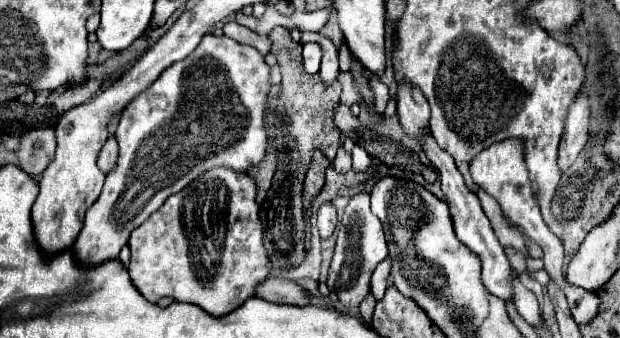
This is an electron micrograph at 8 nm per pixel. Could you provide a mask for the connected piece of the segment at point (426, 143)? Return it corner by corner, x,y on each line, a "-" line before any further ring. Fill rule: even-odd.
431,135
423,137
423,149
427,153
427,157
431,159
431,165
439,171
439,181
441,181
441,189
443,189
443,195
445,195
445,201
449,205
449,213
451,213
451,221
453,221
453,231
455,235
459,237
459,241
463,241
467,247
471,247
471,251
475,251
483,263
483,285
487,287
489,293
497,295
499,299
507,301
511,299
511,265
505,257
505,251
503,247
499,245
493,229
491,229
491,223
485,215
485,211
481,209
481,203
477,199
477,195
465,185
463,181
463,175
457,171
455,167
455,161
451,159
451,155
447,151
443,151
435,139

